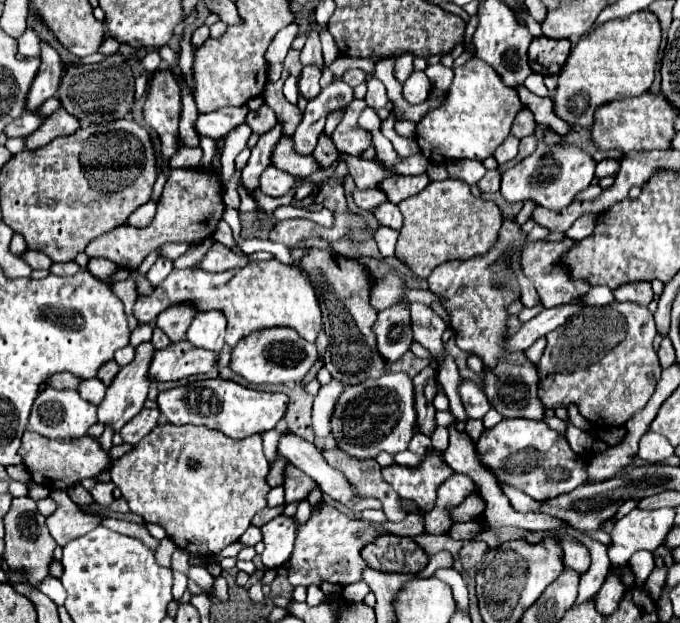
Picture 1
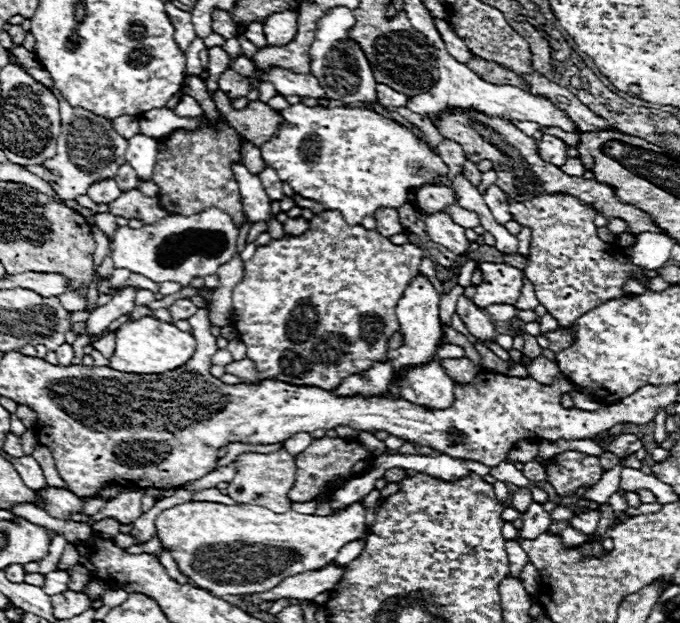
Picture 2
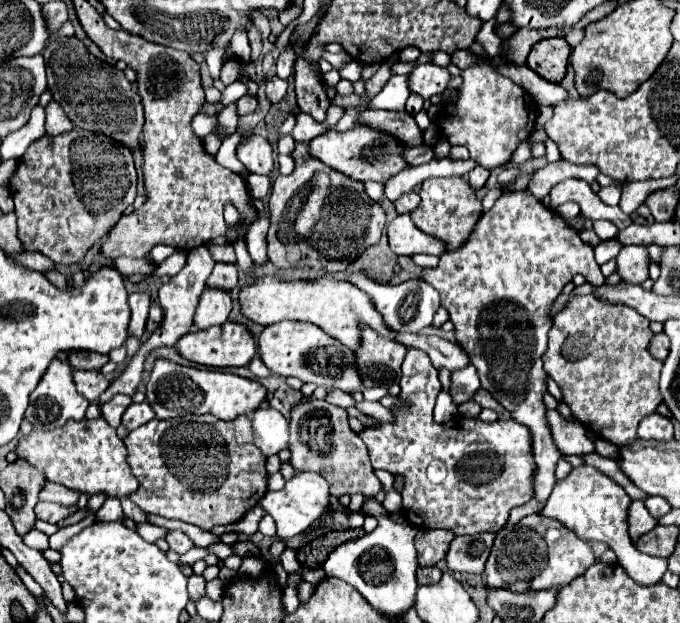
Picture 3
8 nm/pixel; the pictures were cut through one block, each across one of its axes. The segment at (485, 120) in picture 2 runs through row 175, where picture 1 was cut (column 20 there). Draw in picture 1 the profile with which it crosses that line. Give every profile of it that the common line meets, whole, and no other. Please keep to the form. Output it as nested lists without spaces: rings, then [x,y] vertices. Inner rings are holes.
[[[14,498],[10,510],[4,516],[6,526],[6,548],[4,548],[4,560],[8,562],[10,570],[26,568],[28,570],[28,584],[38,586],[40,580],[48,576],[48,564],[52,560],[52,552],[56,542],[52,540],[44,516],[38,512],[36,502],[30,498]]]

